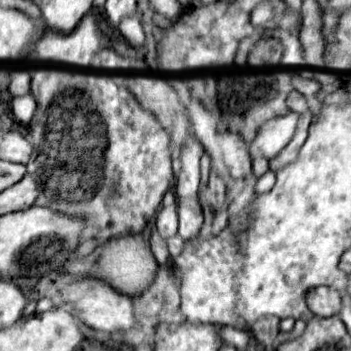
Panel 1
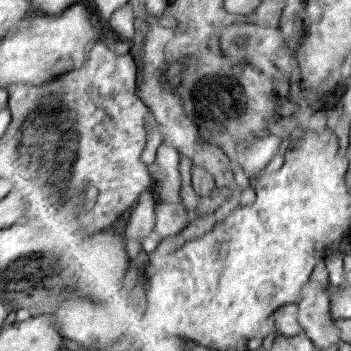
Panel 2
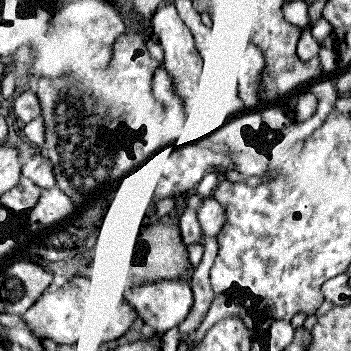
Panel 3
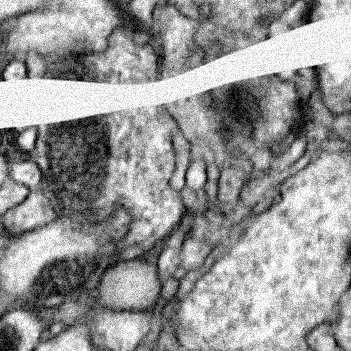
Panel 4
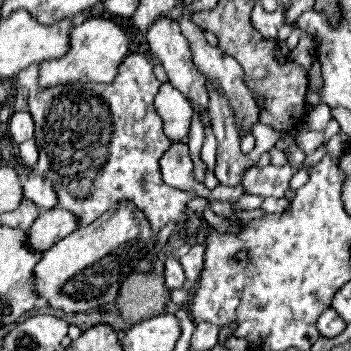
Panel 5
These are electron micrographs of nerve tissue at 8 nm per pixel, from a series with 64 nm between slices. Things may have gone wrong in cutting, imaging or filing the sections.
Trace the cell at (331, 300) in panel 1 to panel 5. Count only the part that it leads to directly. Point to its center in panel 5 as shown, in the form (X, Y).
(330, 325)

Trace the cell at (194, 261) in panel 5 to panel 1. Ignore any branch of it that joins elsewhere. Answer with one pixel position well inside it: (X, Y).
(191, 215)

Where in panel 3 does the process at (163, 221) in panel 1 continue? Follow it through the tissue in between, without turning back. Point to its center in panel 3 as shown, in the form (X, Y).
(191, 233)

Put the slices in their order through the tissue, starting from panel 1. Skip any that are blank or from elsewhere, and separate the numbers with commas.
1, 2, 4, 3, 5

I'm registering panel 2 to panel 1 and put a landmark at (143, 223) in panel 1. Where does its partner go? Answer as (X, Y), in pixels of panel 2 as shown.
(114, 219)

